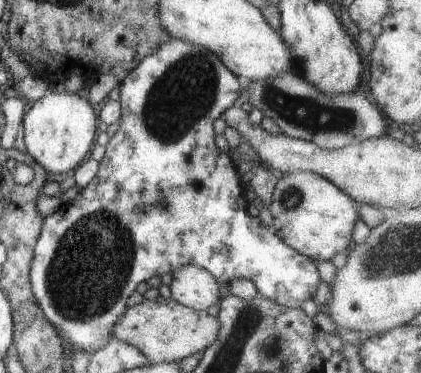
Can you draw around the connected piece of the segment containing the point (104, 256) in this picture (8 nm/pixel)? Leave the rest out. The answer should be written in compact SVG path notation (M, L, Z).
M169 38L156 51L146 56L137 68L134 68L122 81L120 81L121 118L119 130L111 136L106 144L106 153L100 161L99 170L95 178L82 188L75 201L69 205L62 204L59 211L44 219L41 234L34 246L33 260L30 264L30 283L35 300L45 318L56 328L62 342L68 340L72 350L85 353L98 351L112 338L112 328L119 322L122 314L128 309L128 298L135 292L140 282L145 282L153 276L161 276L172 272L185 265L195 265L208 270L218 281L218 284L232 283L235 279L250 280L263 296L275 300L276 303L286 307L300 308L305 300L312 299L316 293L320 276L317 267L304 254L292 249L279 238L273 229L260 224L258 215L249 213L249 206L245 198L245 186L241 180L235 164L228 153L221 151L215 145L215 132L213 122L228 108L233 107L235 100L241 93L244 81L236 77L222 60L206 48L192 45L191 43Z

